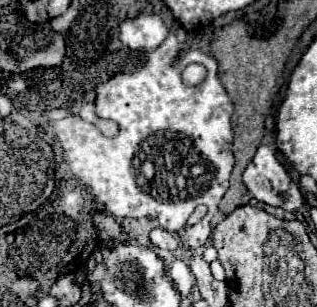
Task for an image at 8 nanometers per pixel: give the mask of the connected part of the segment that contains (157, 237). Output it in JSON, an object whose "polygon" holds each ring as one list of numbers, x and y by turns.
{"polygon":[[162,228,153,229,149,235,152,246,161,249,175,250,178,247,178,238]]}

